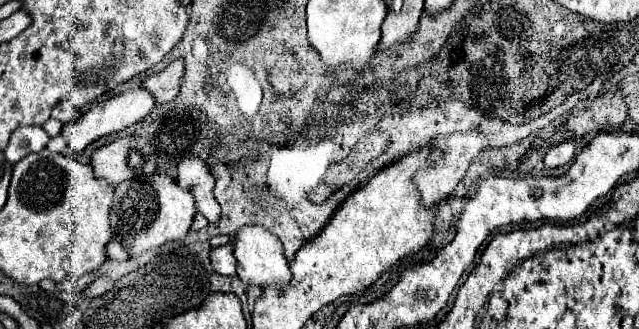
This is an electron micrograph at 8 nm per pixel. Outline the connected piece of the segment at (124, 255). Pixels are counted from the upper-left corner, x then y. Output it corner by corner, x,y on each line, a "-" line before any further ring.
111,241
111,243
107,243
107,257
115,259
115,261
125,261
125,259
129,259
129,253
125,251
125,247
119,241

